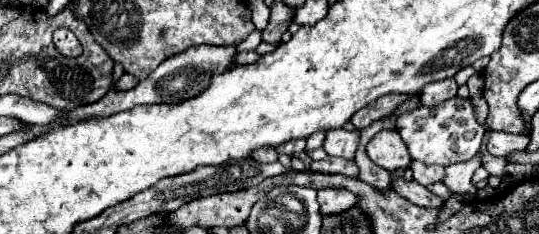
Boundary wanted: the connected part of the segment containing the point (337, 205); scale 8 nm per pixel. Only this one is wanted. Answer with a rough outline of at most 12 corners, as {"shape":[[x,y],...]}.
{"shape":[[320,189],[322,215],[348,211],[360,197],[348,189]]}

